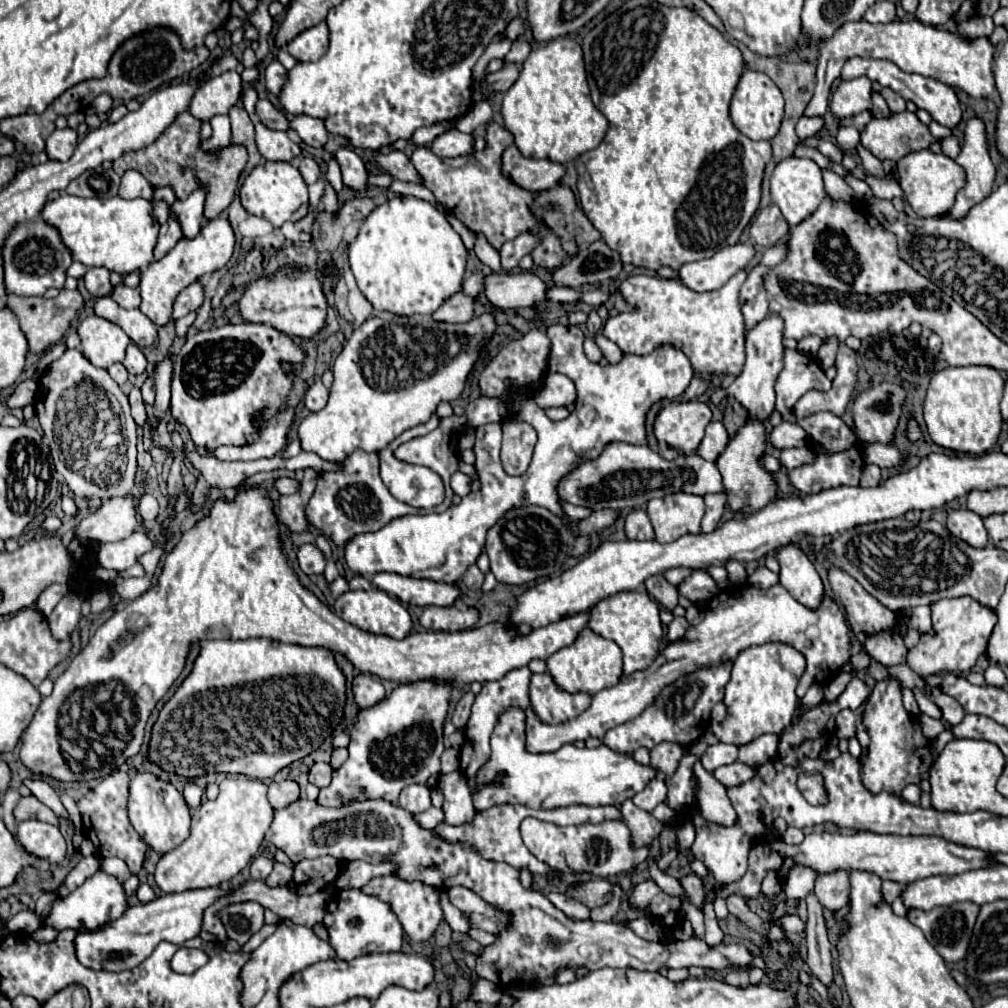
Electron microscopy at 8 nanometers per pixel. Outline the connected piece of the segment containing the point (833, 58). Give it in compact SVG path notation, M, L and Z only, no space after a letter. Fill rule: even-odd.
M867 21L845 23L835 35L819 43L819 61L817 61L817 87L813 99L809 101L805 115L823 117L829 107L829 89L833 79L841 73L841 67L851 57L873 57L893 61L899 69L907 73L919 73L943 81L945 85L959 87L967 95L981 99L989 97L995 91L995 81L991 73L991 63L995 55L995 45L989 37L963 37L945 29L923 25L921 21L891 21L885 25L873 25Z

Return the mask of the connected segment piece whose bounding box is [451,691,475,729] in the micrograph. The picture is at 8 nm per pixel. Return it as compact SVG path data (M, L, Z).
M469 691L469 693L465 693L465 695L457 701L457 705L455 705L455 709L453 709L453 715L451 715L451 723L453 723L457 729L463 729L463 727L465 727L465 723L467 723L467 719L469 719L469 713L471 713L473 699L475 699L475 695Z

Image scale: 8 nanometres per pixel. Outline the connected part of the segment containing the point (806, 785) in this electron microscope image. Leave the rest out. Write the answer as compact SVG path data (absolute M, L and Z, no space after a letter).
M801 775L801 779L797 779L797 787L801 787L801 793L809 803L825 803L827 799L821 775Z

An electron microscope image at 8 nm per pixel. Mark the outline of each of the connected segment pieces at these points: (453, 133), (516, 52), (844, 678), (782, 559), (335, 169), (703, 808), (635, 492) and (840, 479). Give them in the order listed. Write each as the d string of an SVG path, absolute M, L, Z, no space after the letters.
M457 127L441 133L435 137L431 143L431 151L439 157L459 157L459 155L473 155L473 135L471 133L461 133Z
M517 39L517 41L513 41L513 45L511 45L511 51L505 55L505 63L523 63L525 59L527 59L527 55L529 55L529 43L527 41L521 41L521 39Z
M839 673L839 675L825 687L825 697L827 697L829 701L837 699L839 693L845 689L845 685L847 685L853 677L855 677L855 673Z
M785 545L777 553L777 561L781 565L779 583L805 607L817 609L825 595L823 581L815 571L813 563L807 555L793 545Z
M331 157L331 161L329 161L327 181L333 185L335 191L341 191L341 187L343 187L343 181L341 181L341 169L339 169L339 163L337 163L335 157Z
M699 759L693 765L693 771L699 777L699 793L695 797L695 805L699 807L701 815L717 825L735 825L737 815L725 793L725 787L717 783L717 779L709 771L705 771Z
M609 443L605 451L591 461L583 461L567 477L559 481L559 497L565 503L597 509L639 509L653 497L665 497L669 493L727 493L721 481L717 465L701 459L699 455L679 455L673 461L663 459L649 447L629 443Z
M857 447L825 455L817 453L813 465L801 465L791 469L789 481L803 493L819 493L823 489L841 487L841 485L859 485L859 477L863 471L863 455Z

